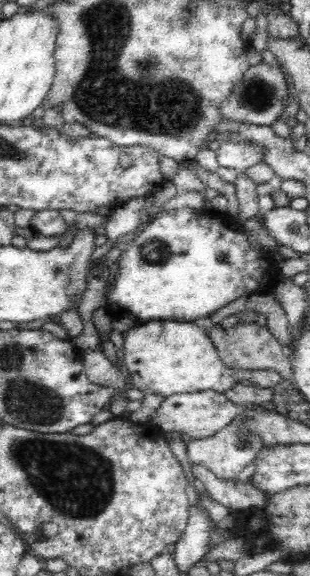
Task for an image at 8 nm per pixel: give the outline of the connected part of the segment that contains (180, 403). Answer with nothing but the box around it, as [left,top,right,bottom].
[151,391,248,439]

